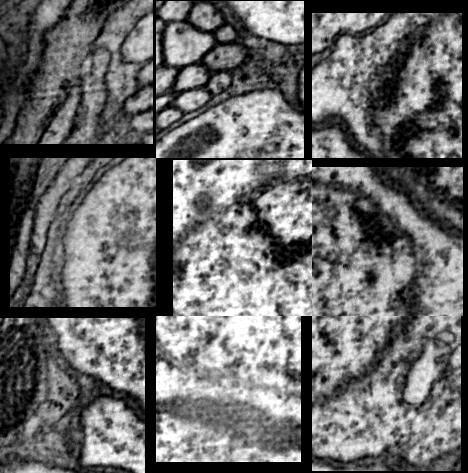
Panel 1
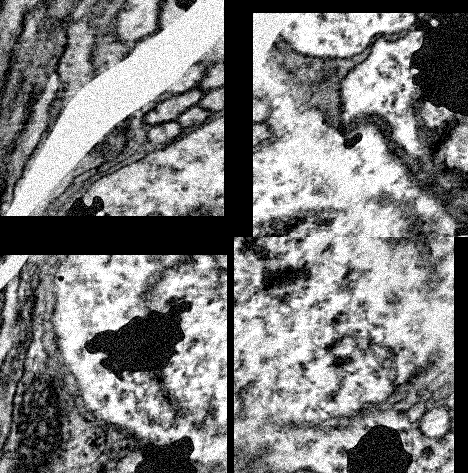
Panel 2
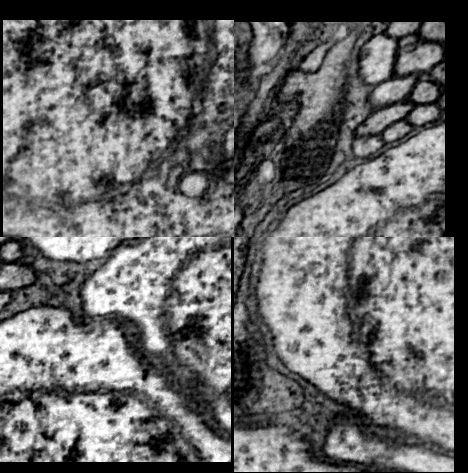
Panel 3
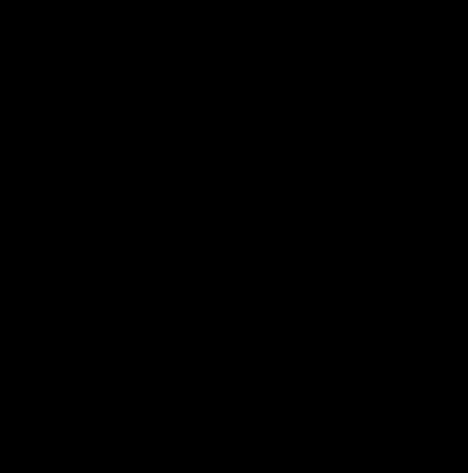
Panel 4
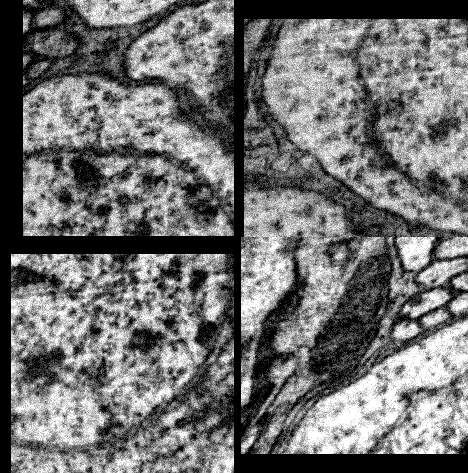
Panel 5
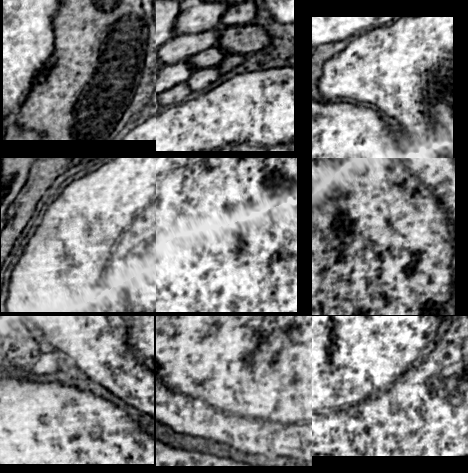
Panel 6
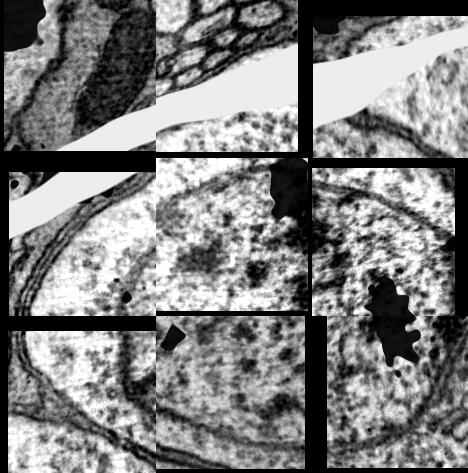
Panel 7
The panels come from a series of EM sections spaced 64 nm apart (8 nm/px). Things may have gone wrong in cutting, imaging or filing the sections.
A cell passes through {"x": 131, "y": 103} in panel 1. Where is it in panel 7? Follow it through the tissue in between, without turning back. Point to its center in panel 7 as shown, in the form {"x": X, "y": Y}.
{"x": 177, "y": 64}

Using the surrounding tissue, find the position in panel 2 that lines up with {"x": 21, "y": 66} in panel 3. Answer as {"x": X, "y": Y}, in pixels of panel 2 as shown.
{"x": 256, "y": 305}

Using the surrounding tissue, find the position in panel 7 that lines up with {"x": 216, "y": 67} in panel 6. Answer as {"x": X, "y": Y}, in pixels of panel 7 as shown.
{"x": 224, "y": 51}

